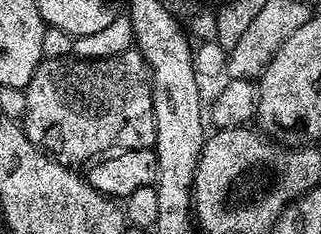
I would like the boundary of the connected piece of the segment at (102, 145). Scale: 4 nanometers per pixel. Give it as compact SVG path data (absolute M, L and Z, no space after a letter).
M136 49L102 59L42 58L23 90L25 136L64 167L88 164L114 149L152 148L157 142L149 66Z

